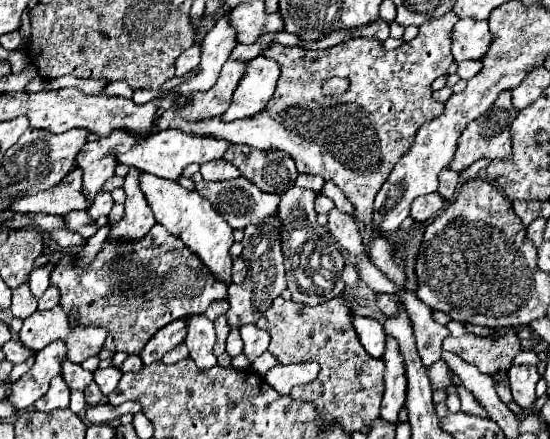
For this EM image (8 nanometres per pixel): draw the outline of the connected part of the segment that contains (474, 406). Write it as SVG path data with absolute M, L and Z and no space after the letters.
M452 372L452 385L458 387L458 395L461 401L461 410L480 417L488 418L486 410L480 406L474 396L462 385L456 374Z

